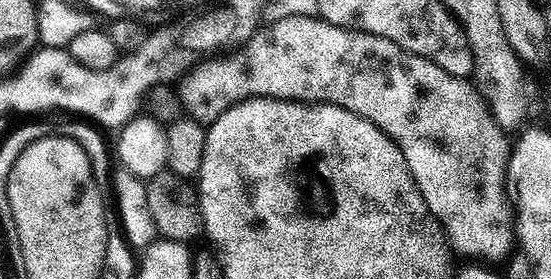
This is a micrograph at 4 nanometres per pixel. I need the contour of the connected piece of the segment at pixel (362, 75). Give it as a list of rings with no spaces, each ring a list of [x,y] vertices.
[[[301,16],[281,18],[272,23],[269,29],[271,29],[271,32],[256,34],[246,47],[242,50],[234,51],[233,53],[235,54],[233,56],[215,60],[201,68],[200,66],[196,67],[192,73],[178,81],[179,100],[182,101],[183,109],[190,119],[197,121],[201,125],[210,126],[214,120],[221,118],[221,114],[225,114],[225,110],[229,110],[233,105],[242,102],[242,100],[252,100],[255,96],[268,96],[274,100],[297,100],[308,104],[341,106],[345,110],[349,110],[353,114],[373,122],[373,126],[377,126],[377,130],[384,132],[397,146],[397,150],[401,150],[401,154],[405,158],[405,166],[409,166],[409,174],[413,178],[417,190],[421,190],[421,198],[425,198],[425,206],[429,206],[433,218],[443,228],[443,235],[447,237],[448,245],[458,255],[460,252],[461,255],[471,256],[467,258],[474,258],[479,262],[491,262],[487,260],[501,259],[500,261],[502,261],[512,251],[512,249],[510,250],[511,244],[513,248],[517,240],[513,223],[513,208],[509,203],[509,185],[507,183],[507,163],[511,157],[512,141],[509,139],[505,129],[493,118],[489,106],[483,100],[483,95],[475,89],[475,85],[470,79],[460,78],[453,74],[445,74],[445,70],[441,70],[433,62],[429,62],[425,58],[421,58],[417,54],[397,46],[397,42],[389,42],[389,38],[381,38],[368,32],[356,32],[353,28],[333,26],[322,18],[314,19]]]

